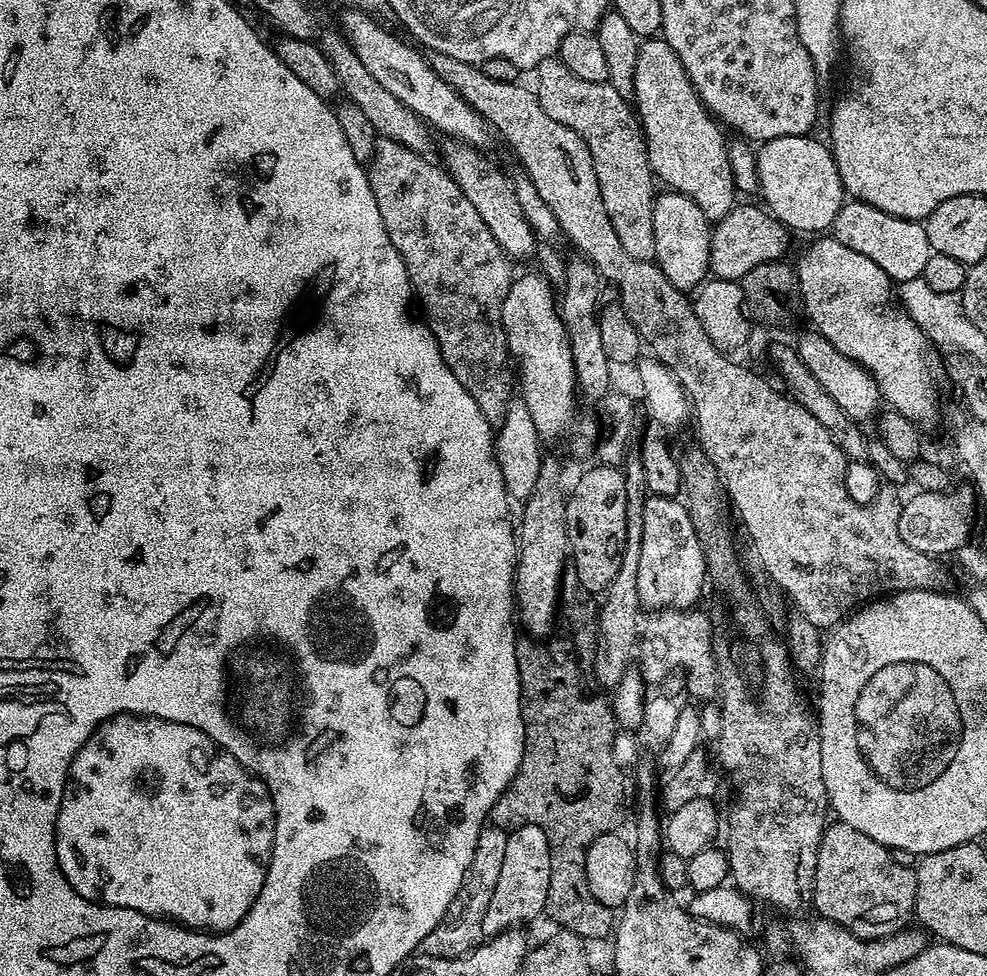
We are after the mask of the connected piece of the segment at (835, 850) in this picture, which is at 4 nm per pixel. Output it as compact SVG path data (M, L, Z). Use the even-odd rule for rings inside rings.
M832 822L825 827L820 839L811 903L816 904L817 910L820 911L817 913L823 919L833 920L843 928L849 928L864 940L889 936L900 931L913 919L916 910L916 874L911 868L898 866L891 851L874 842L874 838L866 838L862 830L854 830L854 826Z

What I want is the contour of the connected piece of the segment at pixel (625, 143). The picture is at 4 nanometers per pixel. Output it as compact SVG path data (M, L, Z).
M559 58L543 60L534 70L536 84L534 91L538 102L542 102L542 110L554 118L554 122L562 122L562 126L570 126L574 134L586 142L590 150L590 158L594 158L594 174L598 174L598 186L602 190L602 202L606 202L606 214L610 214L610 222L614 226L614 234L618 234L618 242L622 242L622 250L635 260L652 260L654 250L654 218L652 217L652 201L654 177L648 164L648 144L644 140L644 129L634 111L633 105L614 90L605 81L588 82L567 69Z

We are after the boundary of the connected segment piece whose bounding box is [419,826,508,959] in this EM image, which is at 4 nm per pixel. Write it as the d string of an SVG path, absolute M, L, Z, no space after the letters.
M485 826L478 834L478 846L474 846L474 858L470 858L470 866L466 870L466 878L462 878L462 886L458 886L458 894L454 894L454 902L442 914L442 922L426 934L420 943L419 951L426 956L442 959L456 959L474 951L486 940L482 930L482 921L486 918L486 910L490 910L490 898L494 898L494 886L498 886L498 874L502 874L502 861L506 854L508 832L503 828Z

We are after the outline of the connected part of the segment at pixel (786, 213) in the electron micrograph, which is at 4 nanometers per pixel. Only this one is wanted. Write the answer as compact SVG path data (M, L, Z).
M811 135L773 136L761 143L764 145L759 145L756 154L758 196L761 196L759 199L766 205L767 211L771 212L785 228L793 233L827 233L831 229L838 210L846 203L846 193L842 186L842 178L838 174L838 166L834 162L834 154L831 147L823 139L821 139L822 141L812 139Z

